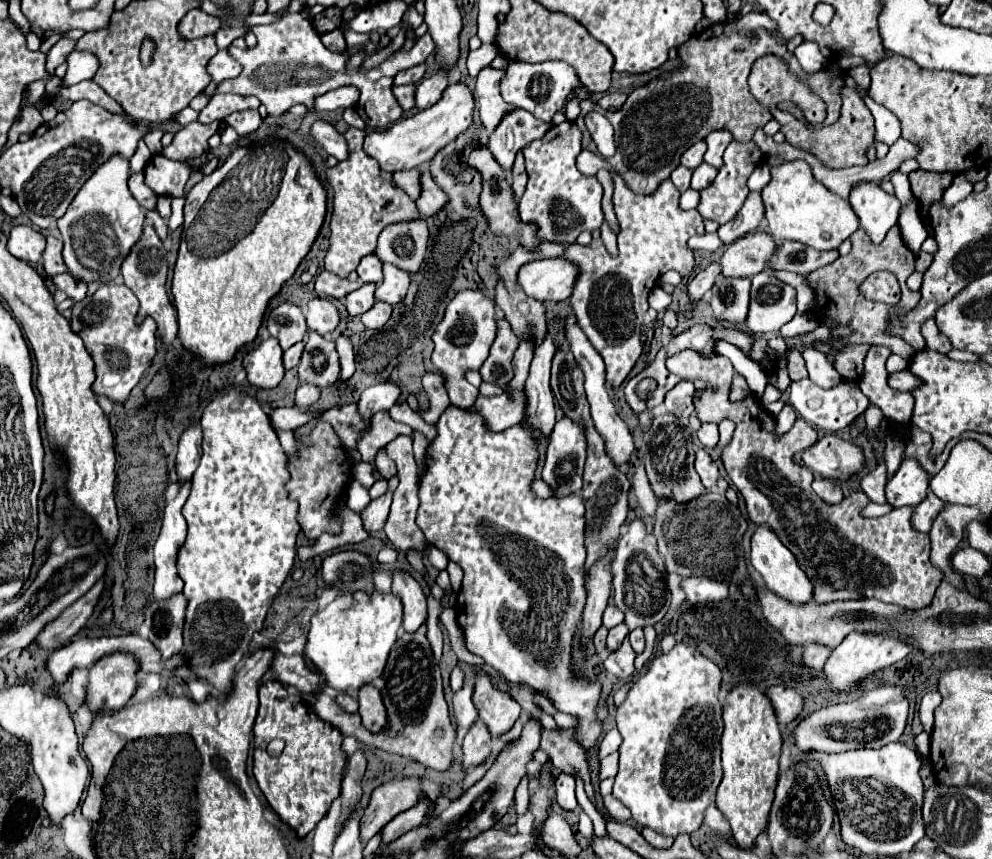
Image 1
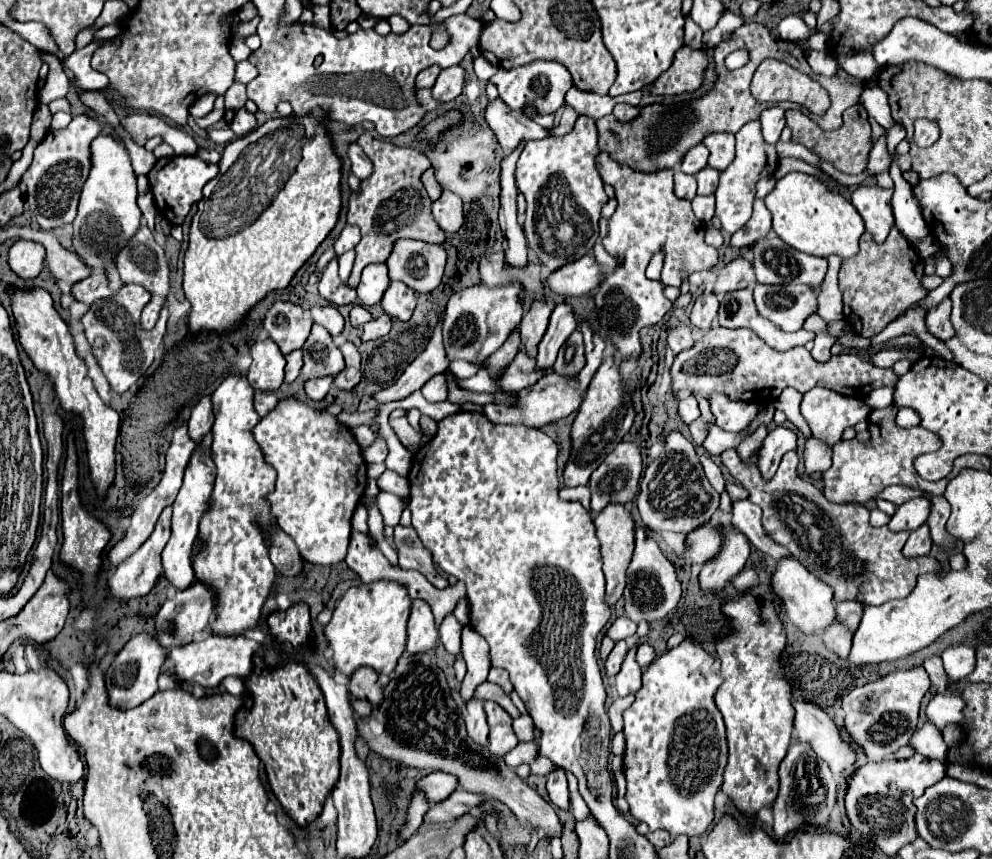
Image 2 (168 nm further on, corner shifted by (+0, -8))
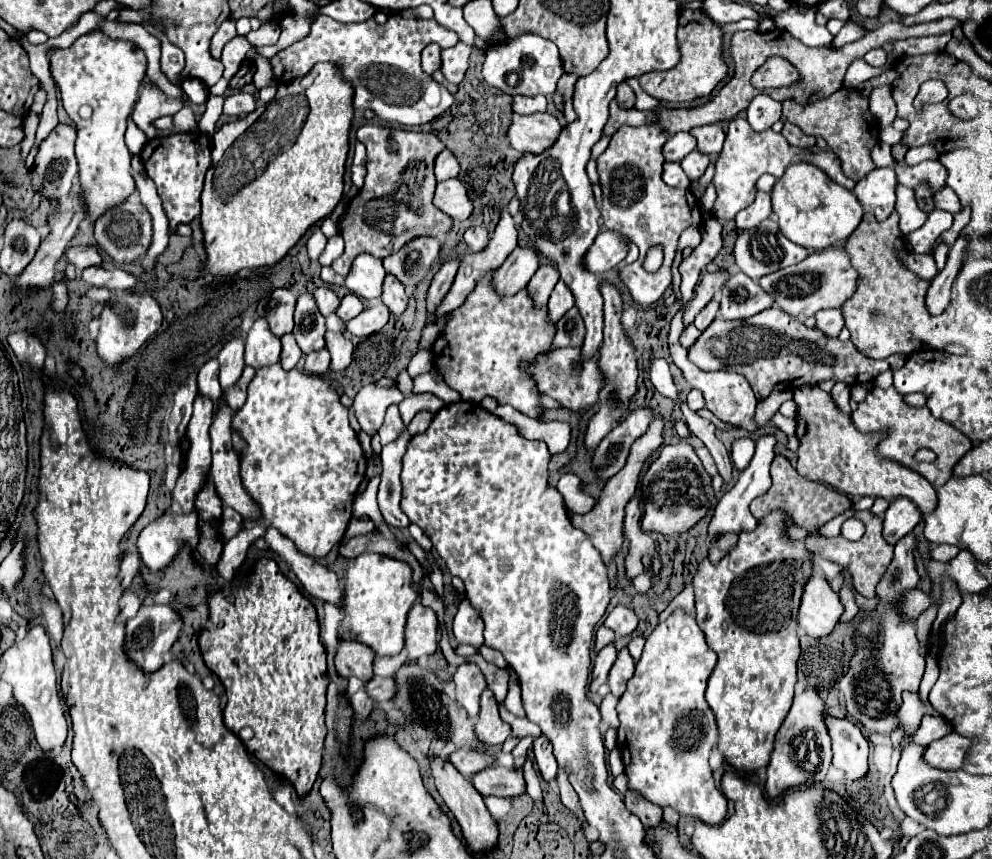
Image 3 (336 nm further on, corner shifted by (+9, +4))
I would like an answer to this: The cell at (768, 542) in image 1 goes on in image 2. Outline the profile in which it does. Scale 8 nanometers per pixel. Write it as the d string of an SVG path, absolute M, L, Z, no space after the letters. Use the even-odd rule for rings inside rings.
M782 557L776 561L774 571L770 573L770 585L776 597L782 601L782 605L788 611L788 619L804 633L812 635L828 625L834 623L834 599L832 599L832 589L822 583L818 577L806 571L804 565L800 565L794 557Z

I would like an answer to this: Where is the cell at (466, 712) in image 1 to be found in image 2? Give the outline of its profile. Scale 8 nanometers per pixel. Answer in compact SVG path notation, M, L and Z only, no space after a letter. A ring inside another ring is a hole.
M468 625L462 631L462 653L464 653L464 661L468 665L468 673L462 681L460 695L464 701L468 701L474 697L476 687L486 681L488 671L490 671L488 643L476 631L472 631Z

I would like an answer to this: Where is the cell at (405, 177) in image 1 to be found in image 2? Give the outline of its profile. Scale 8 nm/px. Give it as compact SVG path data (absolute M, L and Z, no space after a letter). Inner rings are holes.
M426 169L426 171L424 171L424 177L420 177L420 179L424 181L424 189L426 189L426 193L428 193L428 197L430 197L430 199L440 197L442 187L440 187L440 185L438 185L438 181L434 179L434 171L432 171L432 169Z

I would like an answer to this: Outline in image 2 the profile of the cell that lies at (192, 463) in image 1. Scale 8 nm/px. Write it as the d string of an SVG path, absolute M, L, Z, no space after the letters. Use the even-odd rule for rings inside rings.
M204 397L192 409L192 415L190 415L190 421L188 421L188 435L192 435L194 443L200 443L204 439L204 435L212 429L212 421L214 421L212 403L210 403L210 397Z

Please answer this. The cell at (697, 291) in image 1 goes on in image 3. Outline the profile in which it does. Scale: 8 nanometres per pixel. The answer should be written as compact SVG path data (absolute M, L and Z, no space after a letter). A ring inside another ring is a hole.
M715 297L697 317L695 317L695 327L697 329L707 329L709 325L711 325L711 321L715 319L715 315L717 315L717 311L719 311L719 297Z

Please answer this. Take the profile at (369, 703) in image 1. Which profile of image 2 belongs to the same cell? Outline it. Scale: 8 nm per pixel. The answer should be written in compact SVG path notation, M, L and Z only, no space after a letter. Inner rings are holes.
M360 667L352 677L350 677L350 693L356 699L366 699L368 703L372 703L374 709L378 709L378 705L382 703L382 689L376 685L378 675L374 673L374 669L368 667Z

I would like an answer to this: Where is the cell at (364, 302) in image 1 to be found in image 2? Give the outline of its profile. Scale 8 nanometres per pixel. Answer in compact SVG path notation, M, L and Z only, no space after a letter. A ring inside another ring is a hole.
M354 305L352 307L352 311L350 311L350 323L354 327L360 327L360 325L368 323L370 319L372 319L372 315L370 315L370 311L366 307L362 307L362 305Z

